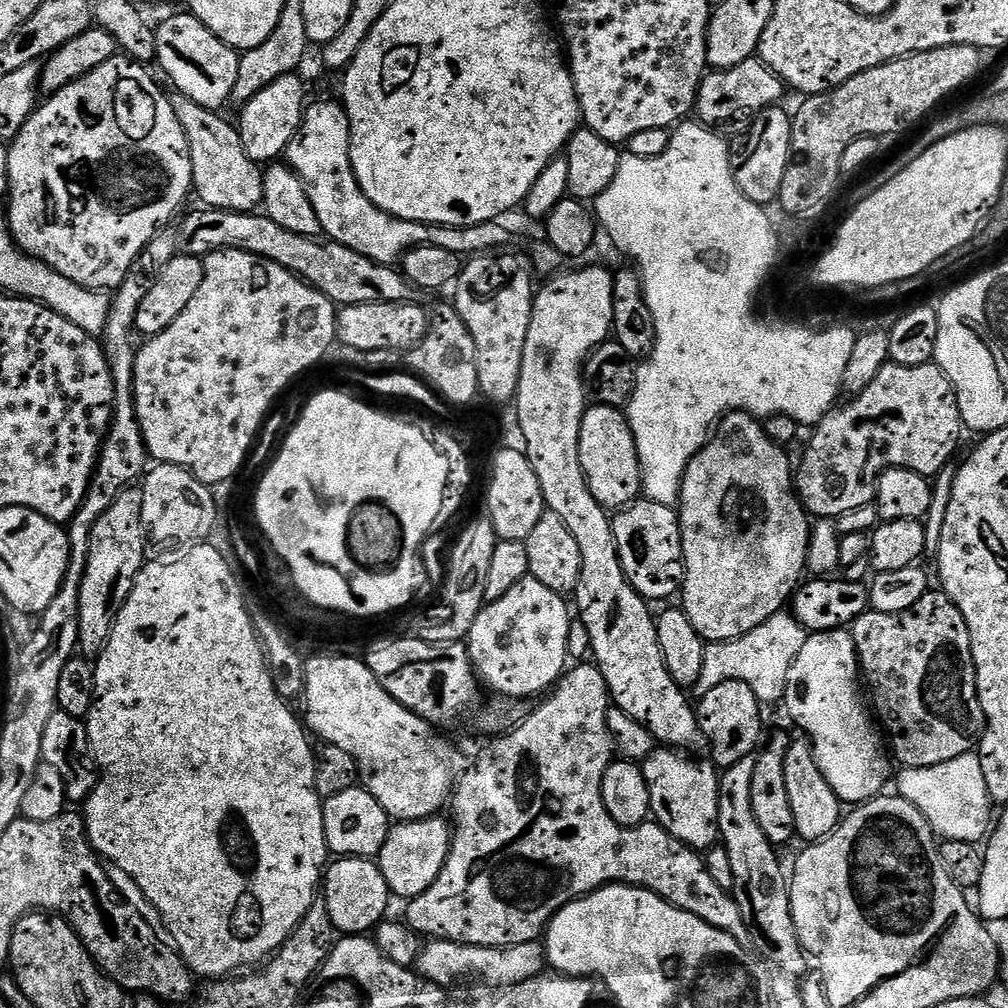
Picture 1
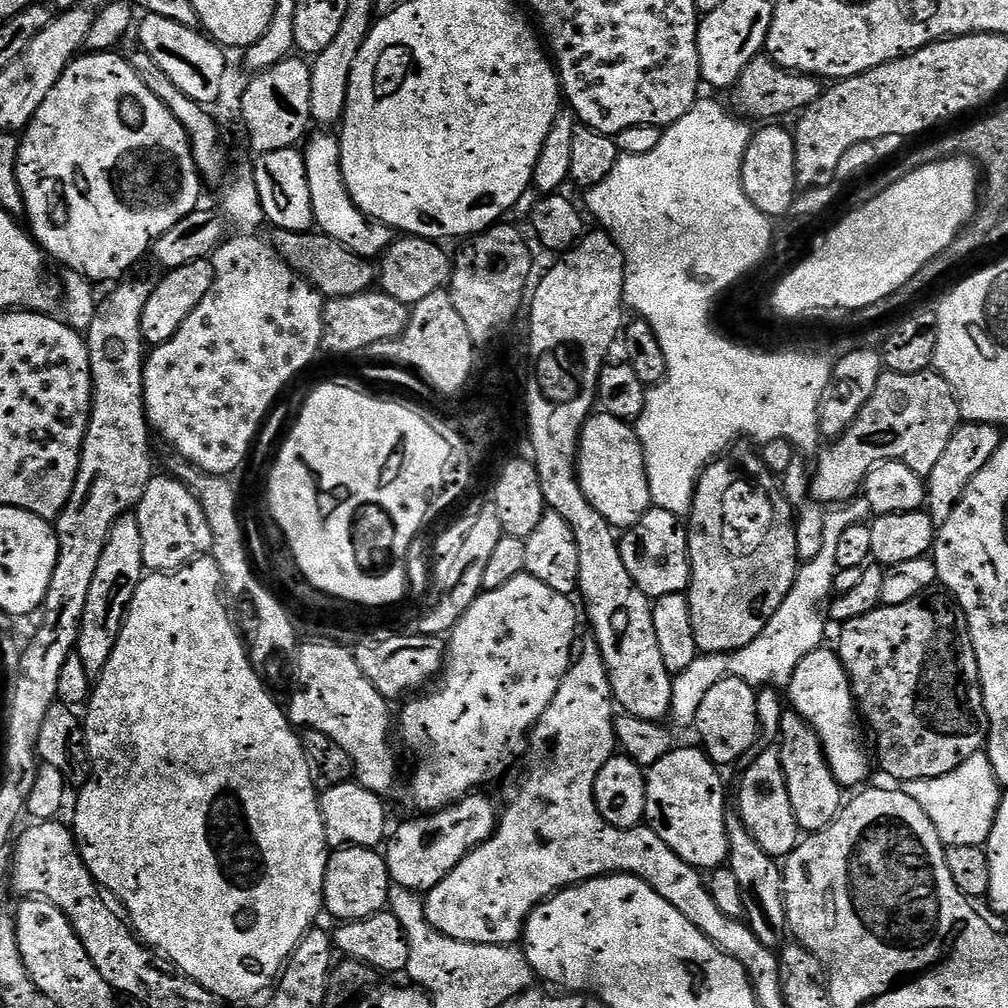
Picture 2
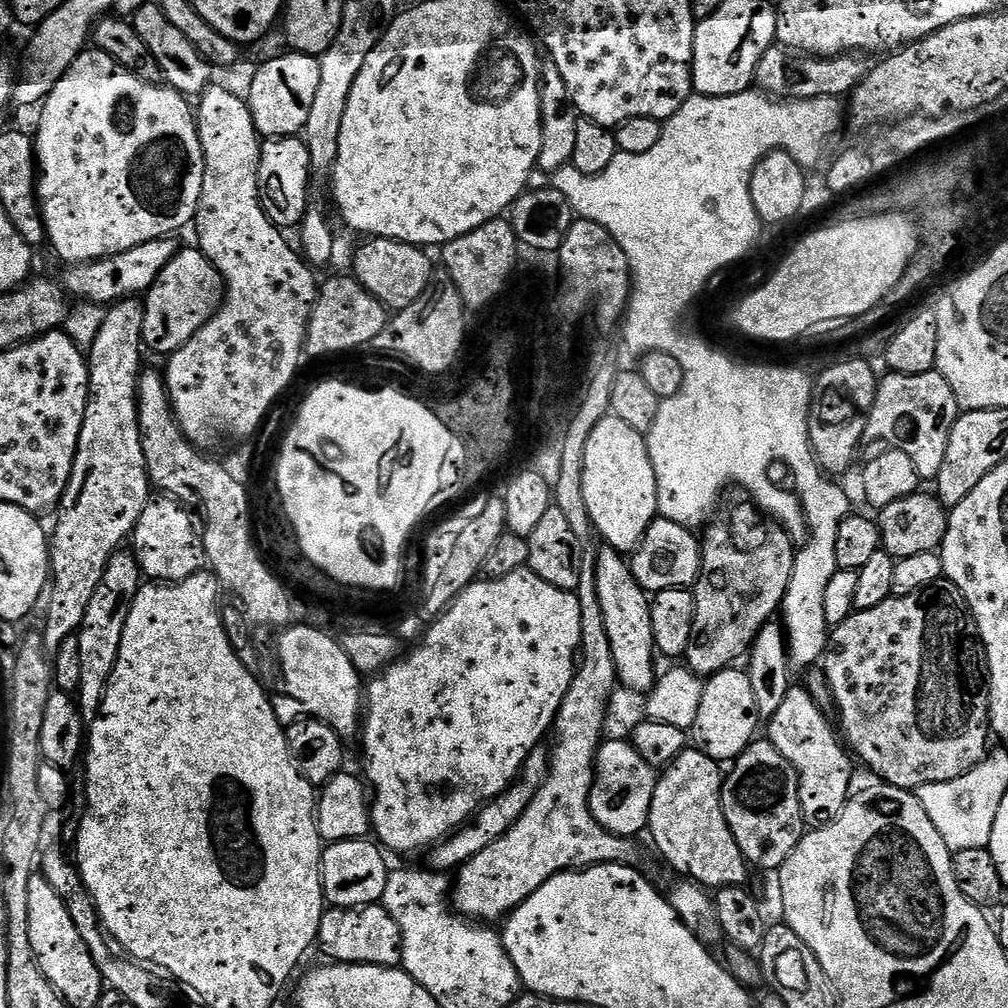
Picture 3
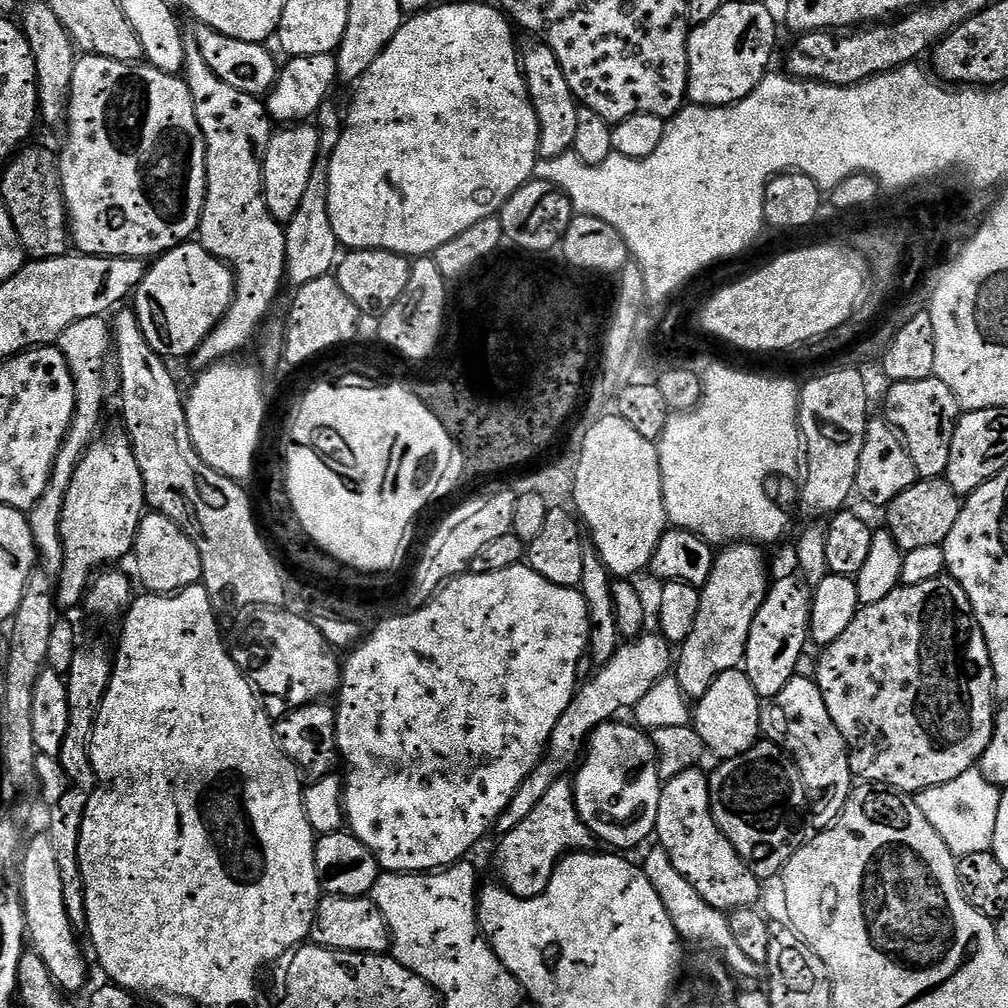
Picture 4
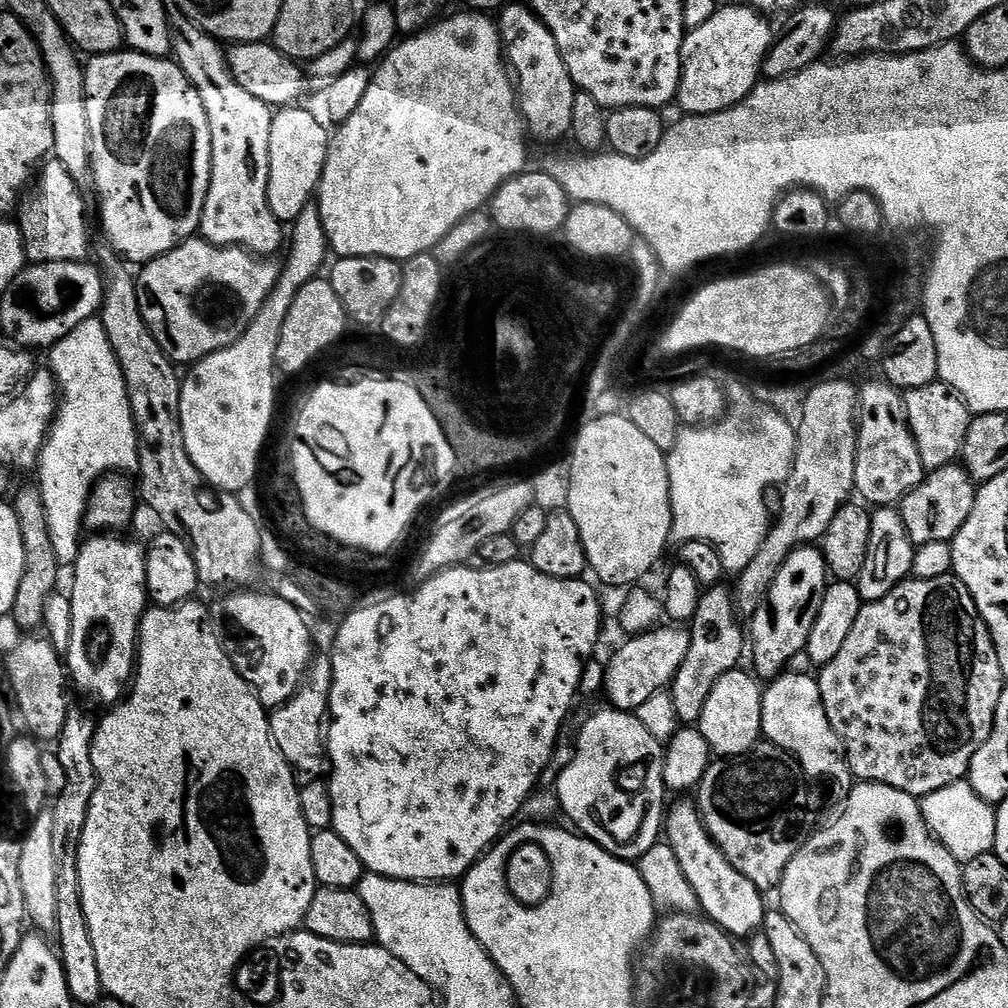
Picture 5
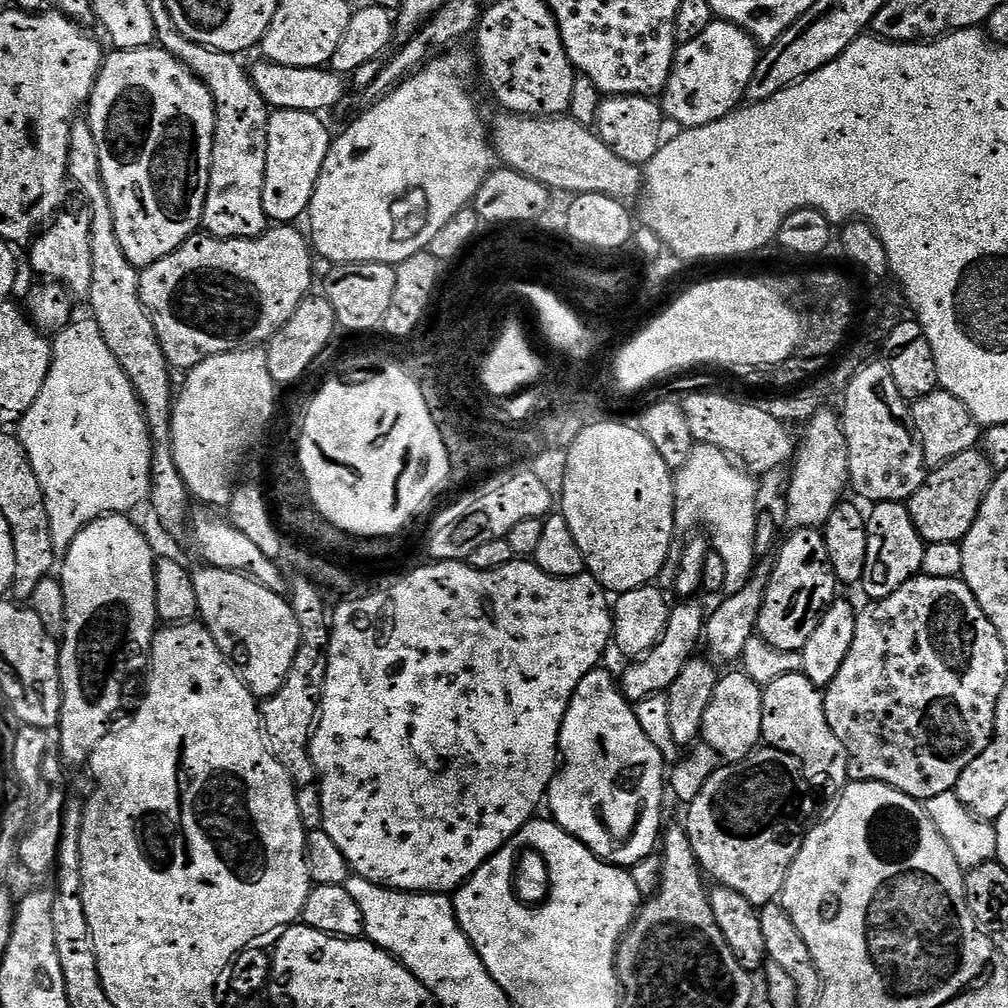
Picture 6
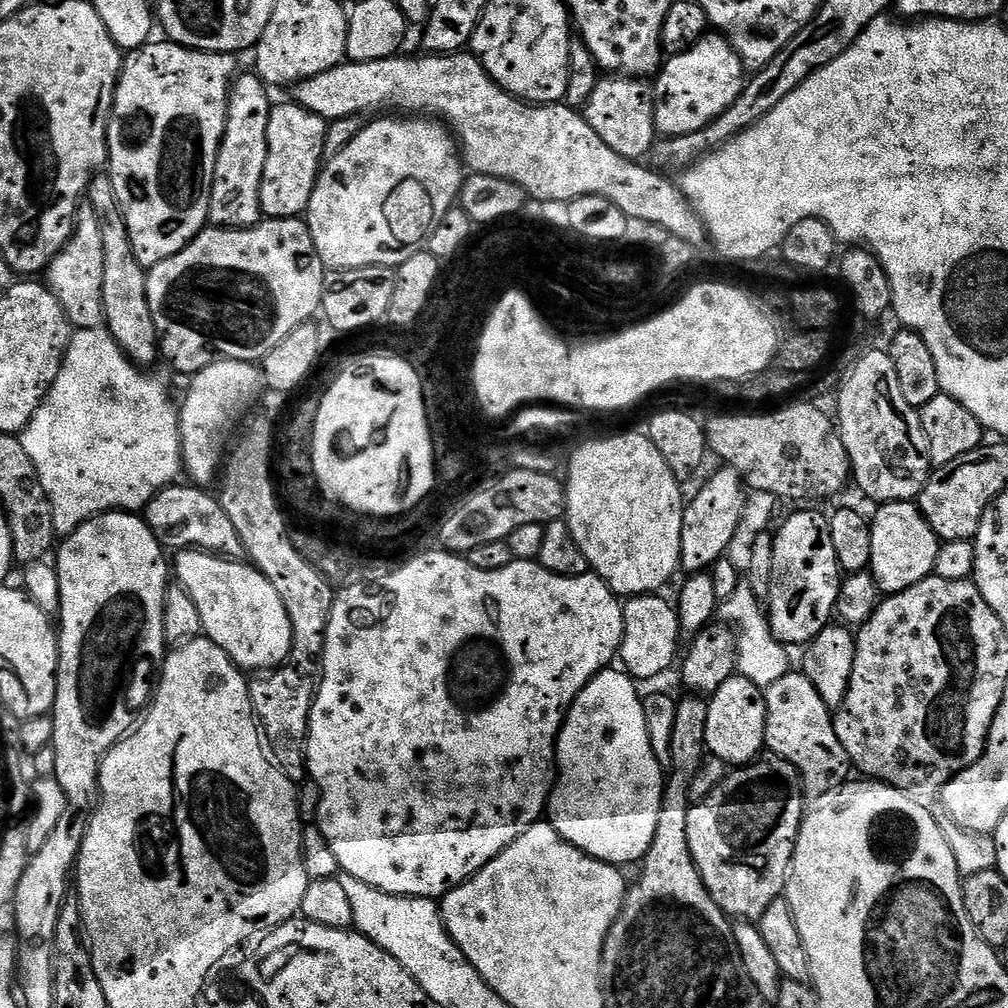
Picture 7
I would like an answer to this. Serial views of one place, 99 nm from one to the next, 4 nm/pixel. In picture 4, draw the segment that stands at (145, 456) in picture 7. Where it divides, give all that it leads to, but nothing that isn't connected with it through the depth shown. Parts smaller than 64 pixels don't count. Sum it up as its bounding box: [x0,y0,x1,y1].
[27,316,112,578]

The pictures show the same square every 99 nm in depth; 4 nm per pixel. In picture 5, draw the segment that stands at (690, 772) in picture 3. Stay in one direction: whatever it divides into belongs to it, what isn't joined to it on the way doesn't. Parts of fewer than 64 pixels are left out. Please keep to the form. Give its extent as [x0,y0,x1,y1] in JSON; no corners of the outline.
[662,798,765,938]

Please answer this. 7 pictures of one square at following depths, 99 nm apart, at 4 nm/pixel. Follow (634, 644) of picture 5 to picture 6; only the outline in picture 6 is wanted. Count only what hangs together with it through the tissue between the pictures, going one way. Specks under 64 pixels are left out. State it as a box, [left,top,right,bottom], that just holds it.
[622,598,706,702]

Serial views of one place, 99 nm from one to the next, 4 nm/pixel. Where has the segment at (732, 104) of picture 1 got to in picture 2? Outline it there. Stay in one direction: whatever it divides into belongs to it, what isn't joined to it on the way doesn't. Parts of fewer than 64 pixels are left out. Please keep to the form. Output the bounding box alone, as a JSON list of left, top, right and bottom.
[731,54,825,122]

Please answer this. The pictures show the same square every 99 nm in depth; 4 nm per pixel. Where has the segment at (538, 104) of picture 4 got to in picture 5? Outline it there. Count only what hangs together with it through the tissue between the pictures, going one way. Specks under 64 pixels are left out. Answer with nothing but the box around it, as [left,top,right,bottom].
[498,3,576,140]

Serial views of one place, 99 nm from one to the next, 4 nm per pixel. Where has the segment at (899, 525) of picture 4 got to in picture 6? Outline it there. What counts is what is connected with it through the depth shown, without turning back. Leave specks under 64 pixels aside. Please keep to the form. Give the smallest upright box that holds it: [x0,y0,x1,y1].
[906,448,994,545]

